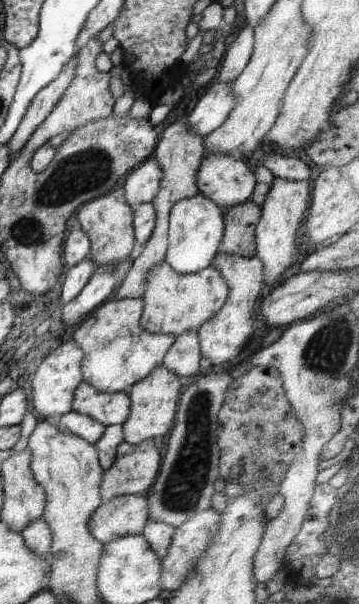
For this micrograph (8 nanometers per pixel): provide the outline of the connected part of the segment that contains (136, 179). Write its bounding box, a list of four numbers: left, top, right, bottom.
[123,157,163,210]

